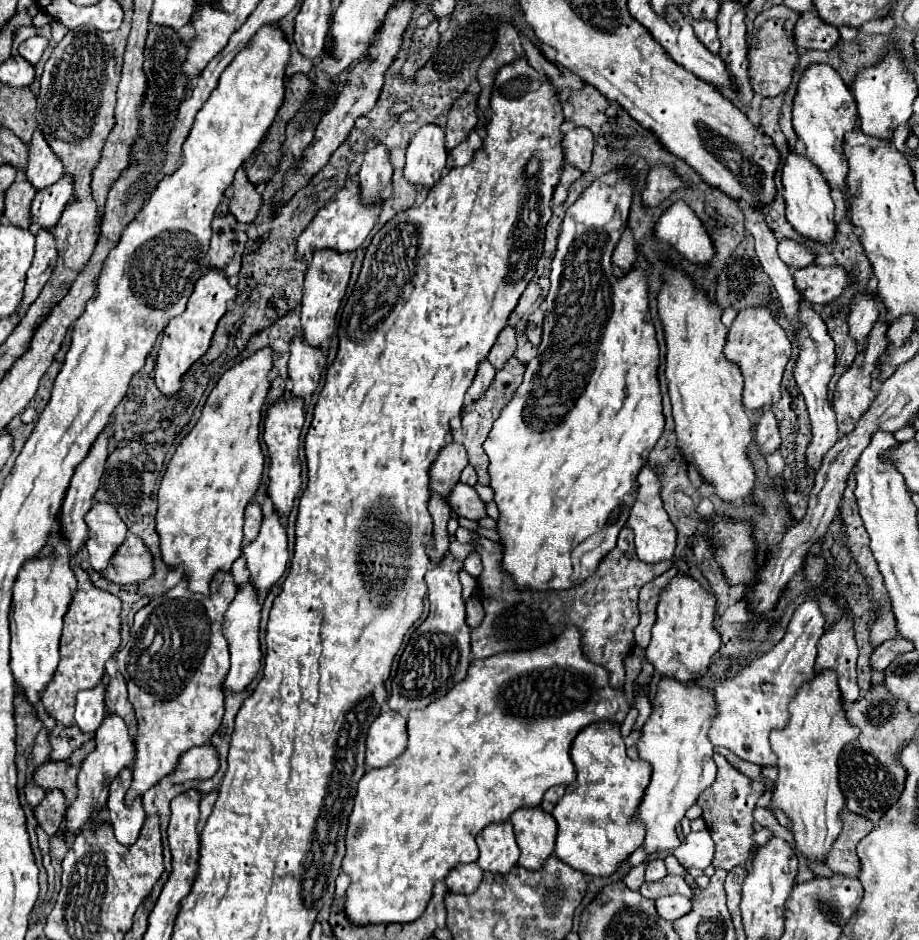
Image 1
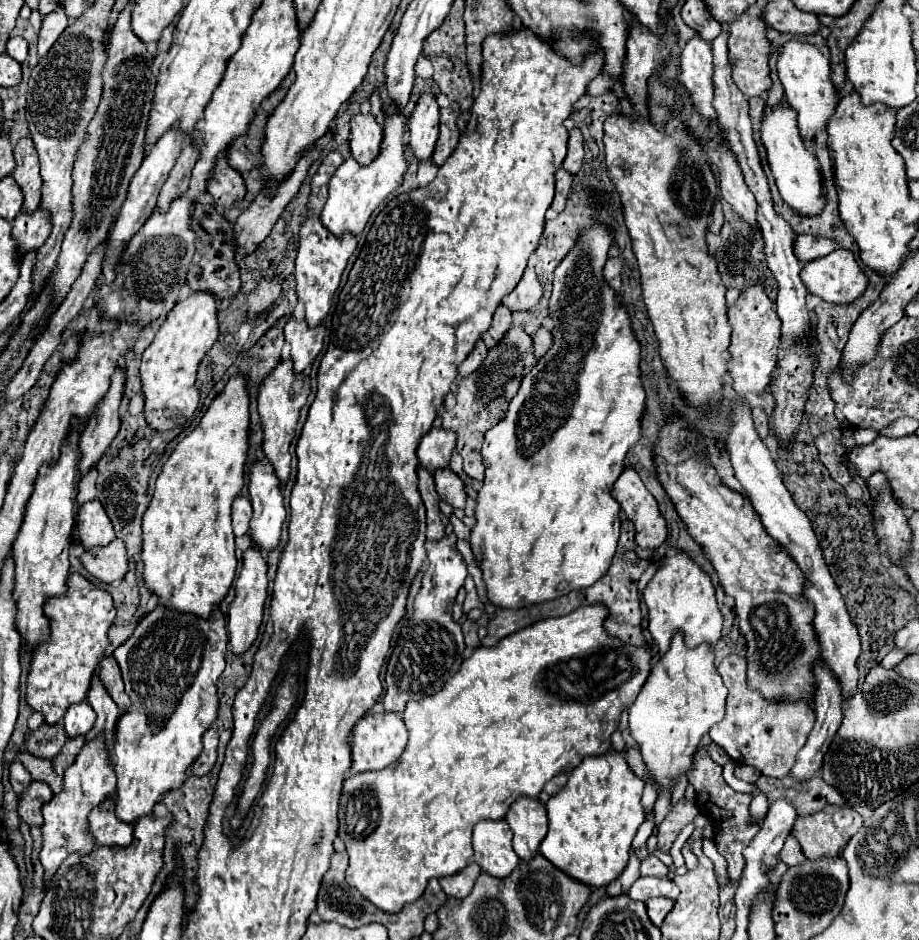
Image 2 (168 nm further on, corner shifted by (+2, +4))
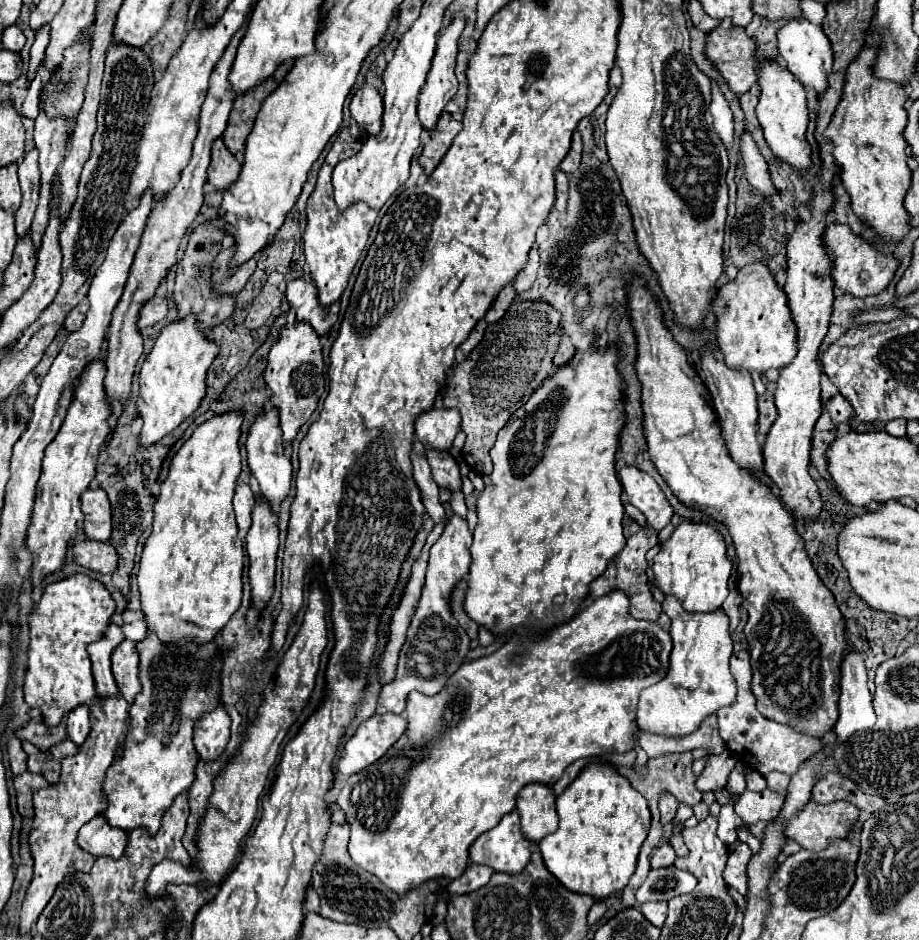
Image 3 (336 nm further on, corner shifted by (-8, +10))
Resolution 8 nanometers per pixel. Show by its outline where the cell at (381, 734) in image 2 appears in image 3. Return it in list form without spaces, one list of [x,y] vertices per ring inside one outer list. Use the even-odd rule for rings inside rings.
[[[372,715],[360,723],[356,733],[346,741],[338,771],[342,775],[354,775],[374,761],[378,761],[404,733],[406,721],[402,715]]]

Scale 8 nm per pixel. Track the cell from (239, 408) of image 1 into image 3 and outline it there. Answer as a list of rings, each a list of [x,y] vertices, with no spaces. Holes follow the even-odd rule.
[[[230,411],[218,417],[212,417],[210,421],[202,423],[200,427],[196,427],[196,431],[192,433],[192,437],[180,447],[180,451],[174,455],[172,463],[170,463],[170,471],[166,481],[160,487],[160,497],[154,505],[154,527],[150,537],[144,543],[144,551],[140,557],[140,569],[138,569],[138,589],[140,589],[140,605],[142,605],[142,613],[148,625],[148,633],[154,633],[164,645],[172,645],[180,639],[186,641],[196,641],[198,645],[210,643],[222,629],[224,625],[230,621],[230,617],[236,613],[236,609],[240,607],[240,599],[242,599],[242,561],[244,561],[244,549],[242,549],[242,541],[238,539],[238,527],[234,521],[234,509],[232,509],[232,497],[234,497],[234,487],[236,487],[236,479],[240,475],[240,447],[238,447],[238,437],[240,437],[240,425],[242,425],[242,413]]]

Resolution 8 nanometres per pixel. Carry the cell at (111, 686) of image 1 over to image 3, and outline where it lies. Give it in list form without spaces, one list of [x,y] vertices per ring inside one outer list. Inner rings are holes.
[[[122,641],[114,653],[112,653],[112,673],[114,681],[124,695],[128,703],[134,701],[134,697],[140,693],[140,681],[138,681],[138,653],[136,643]]]

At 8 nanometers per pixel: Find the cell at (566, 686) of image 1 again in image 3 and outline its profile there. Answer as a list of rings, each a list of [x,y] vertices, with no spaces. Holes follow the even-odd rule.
[[[616,589],[616,591],[610,591],[608,595],[592,601],[570,623],[554,627],[548,633],[514,635],[496,653],[462,663],[460,669],[452,677],[448,677],[448,681],[440,693],[428,697],[420,691],[412,691],[406,699],[406,721],[408,721],[406,733],[388,749],[388,753],[384,757],[380,757],[380,761],[372,763],[364,771],[352,775],[340,789],[338,805],[346,813],[346,821],[352,829],[350,845],[348,845],[352,859],[362,869],[368,869],[370,873],[374,873],[384,885],[388,885],[392,891],[396,891],[400,895],[404,895],[408,889],[412,889],[428,879],[460,877],[460,873],[464,873],[464,869],[468,865],[468,849],[470,849],[472,841],[480,833],[496,827],[498,821],[514,809],[516,795],[524,785],[534,783],[534,781],[554,785],[560,779],[560,775],[564,773],[564,769],[570,763],[574,763],[576,759],[604,755],[604,753],[628,753],[634,749],[634,731],[638,729],[638,725],[636,725],[638,695],[644,687],[650,687],[664,679],[664,675],[668,671],[670,651],[672,651],[670,633],[666,629],[662,629],[656,621],[634,619],[630,615],[630,603],[628,603],[626,593]]]

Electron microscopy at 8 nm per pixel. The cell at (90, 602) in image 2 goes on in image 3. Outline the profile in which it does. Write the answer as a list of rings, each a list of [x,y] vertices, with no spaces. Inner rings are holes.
[[[72,575],[66,579],[60,579],[56,583],[50,583],[44,587],[42,597],[38,603],[34,603],[34,609],[28,617],[30,627],[30,643],[28,643],[28,669],[24,675],[24,701],[30,707],[38,707],[42,711],[46,725],[58,725],[60,719],[70,713],[74,707],[90,703],[96,697],[94,691],[94,677],[90,671],[90,661],[86,653],[86,645],[100,639],[104,635],[104,629],[110,623],[110,617],[114,615],[114,601],[108,593],[108,589],[88,575]]]

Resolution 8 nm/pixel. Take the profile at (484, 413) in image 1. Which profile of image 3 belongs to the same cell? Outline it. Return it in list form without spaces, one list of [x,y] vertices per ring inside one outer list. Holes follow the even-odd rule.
[[[514,301],[508,311],[504,313],[502,321],[496,321],[494,325],[488,323],[484,331],[484,339],[472,353],[462,361],[454,365],[454,375],[446,381],[444,385],[444,397],[442,403],[444,407],[454,407],[462,415],[462,425],[460,429],[466,433],[466,443],[462,447],[462,457],[464,461],[476,471],[478,475],[490,475],[492,473],[492,461],[488,451],[492,449],[498,431],[506,425],[514,409],[518,409],[522,403],[530,399],[530,395],[542,385],[544,379],[552,377],[554,365],[554,353],[558,351],[562,333],[560,333],[560,311],[556,311],[552,305],[546,301]]]

